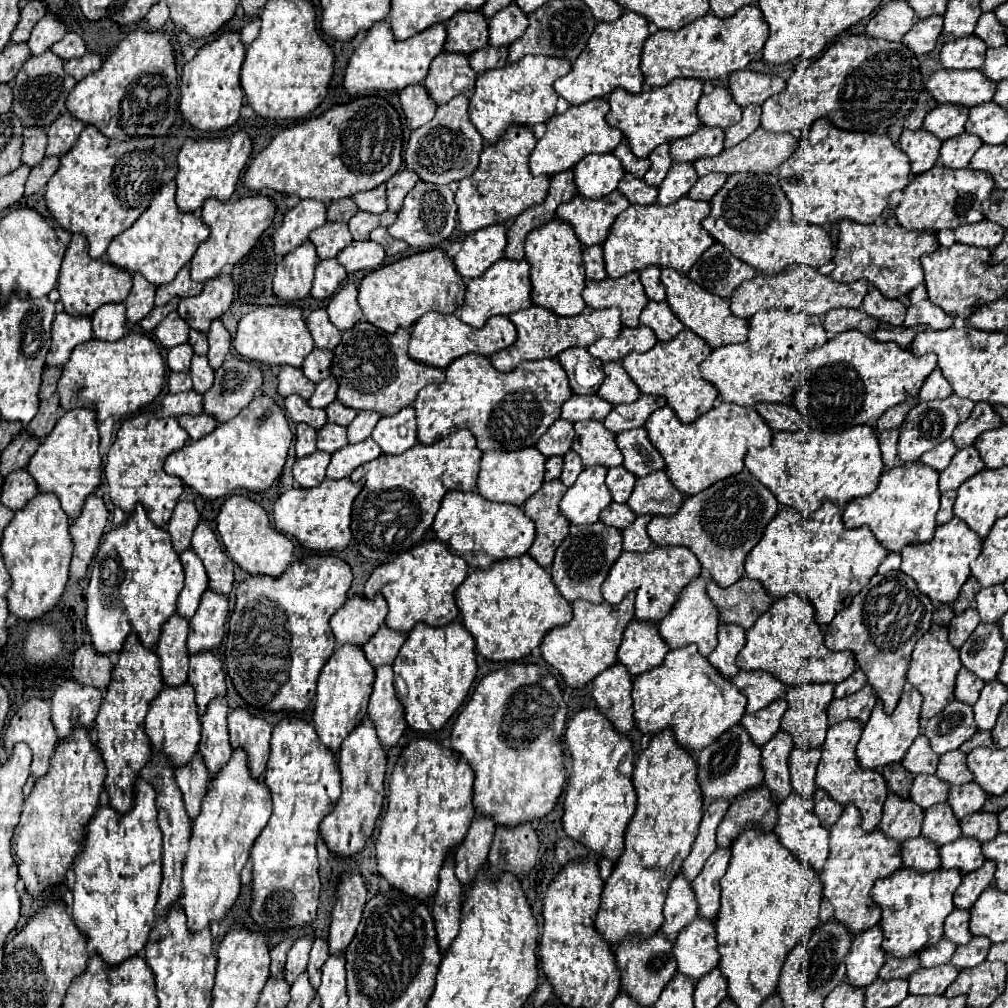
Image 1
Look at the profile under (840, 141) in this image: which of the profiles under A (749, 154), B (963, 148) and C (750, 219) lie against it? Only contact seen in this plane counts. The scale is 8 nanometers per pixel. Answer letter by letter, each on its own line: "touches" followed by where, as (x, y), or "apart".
A: touches (789, 155)
B: apart
C: touches (790, 204)

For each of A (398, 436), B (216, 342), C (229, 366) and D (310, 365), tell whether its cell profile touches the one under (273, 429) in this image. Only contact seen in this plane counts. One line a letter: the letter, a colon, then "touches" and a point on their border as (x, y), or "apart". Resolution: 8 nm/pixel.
A: apart
B: apart
C: touches (239, 411)
D: apart

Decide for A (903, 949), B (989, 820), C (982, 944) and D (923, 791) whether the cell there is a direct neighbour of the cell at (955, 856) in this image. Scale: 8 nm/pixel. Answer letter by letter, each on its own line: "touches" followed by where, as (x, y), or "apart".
A: touches (952, 868)
B: touches (972, 837)
C: apart
D: apart

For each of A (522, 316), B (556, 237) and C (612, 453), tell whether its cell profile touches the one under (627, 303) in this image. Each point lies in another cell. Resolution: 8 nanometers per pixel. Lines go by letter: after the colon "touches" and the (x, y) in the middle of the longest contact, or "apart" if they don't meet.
A: touches (609, 307)
B: touches (582, 296)
C: apart

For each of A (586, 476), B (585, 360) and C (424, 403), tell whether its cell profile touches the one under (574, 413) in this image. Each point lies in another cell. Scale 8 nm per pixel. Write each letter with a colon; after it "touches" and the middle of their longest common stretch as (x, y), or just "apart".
A: apart
B: touches (584, 394)
C: touches (562, 404)

